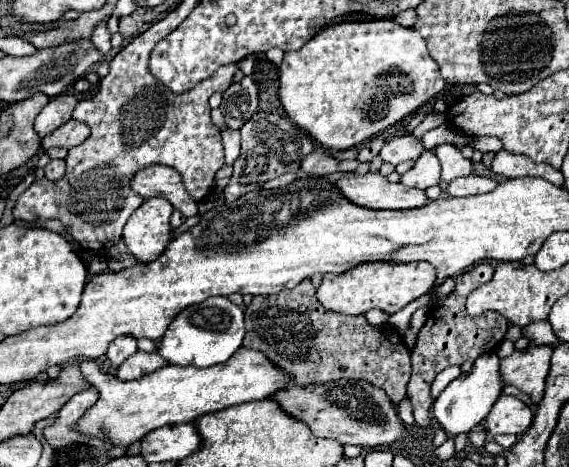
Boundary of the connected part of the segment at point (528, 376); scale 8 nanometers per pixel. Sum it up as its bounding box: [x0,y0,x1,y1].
[501,346,553,406]

